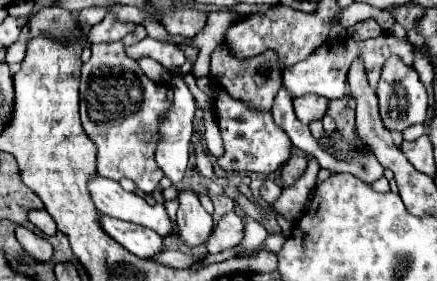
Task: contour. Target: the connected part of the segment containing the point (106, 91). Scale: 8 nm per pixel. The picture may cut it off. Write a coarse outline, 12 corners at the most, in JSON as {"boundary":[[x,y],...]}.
{"boundary":[[122,42],[92,44],[80,120],[100,176],[142,192],[172,90]]}

